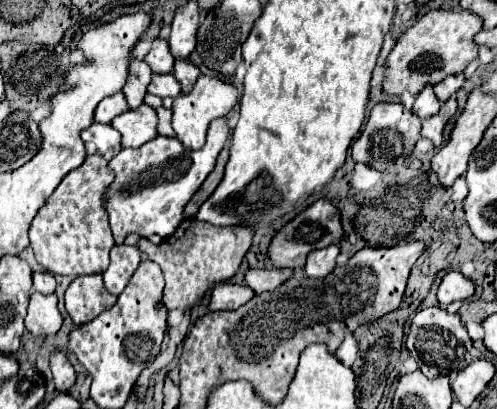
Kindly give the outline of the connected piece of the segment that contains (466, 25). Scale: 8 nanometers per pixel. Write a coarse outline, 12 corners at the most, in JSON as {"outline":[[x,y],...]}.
{"outline":[[429,10],[385,60],[383,92],[417,94],[477,58],[481,18]]}

